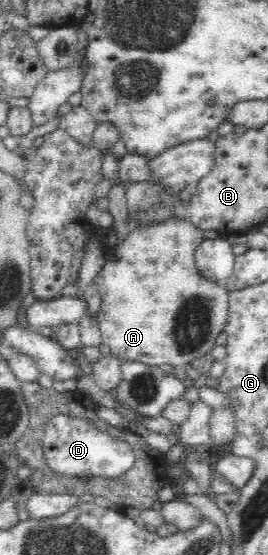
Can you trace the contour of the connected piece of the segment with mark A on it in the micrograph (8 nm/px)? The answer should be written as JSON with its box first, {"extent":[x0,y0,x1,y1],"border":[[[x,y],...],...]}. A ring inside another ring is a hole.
{"extent":[96,217,228,370],"border":[[[171,217],[157,223],[135,226],[117,245],[107,250],[105,265],[96,276],[101,296],[98,314],[101,343],[122,361],[137,361],[169,370],[190,365],[215,347],[215,339],[224,331],[228,318],[228,293],[222,283],[203,278],[195,266],[195,250],[205,241],[204,230],[190,221]]]}

